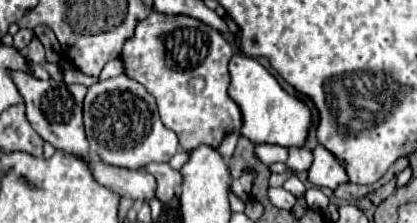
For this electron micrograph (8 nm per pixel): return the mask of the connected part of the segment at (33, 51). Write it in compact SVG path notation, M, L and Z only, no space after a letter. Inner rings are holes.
M34 37L31 43L28 45L28 60L33 64L42 64L46 62L45 49L40 40Z

